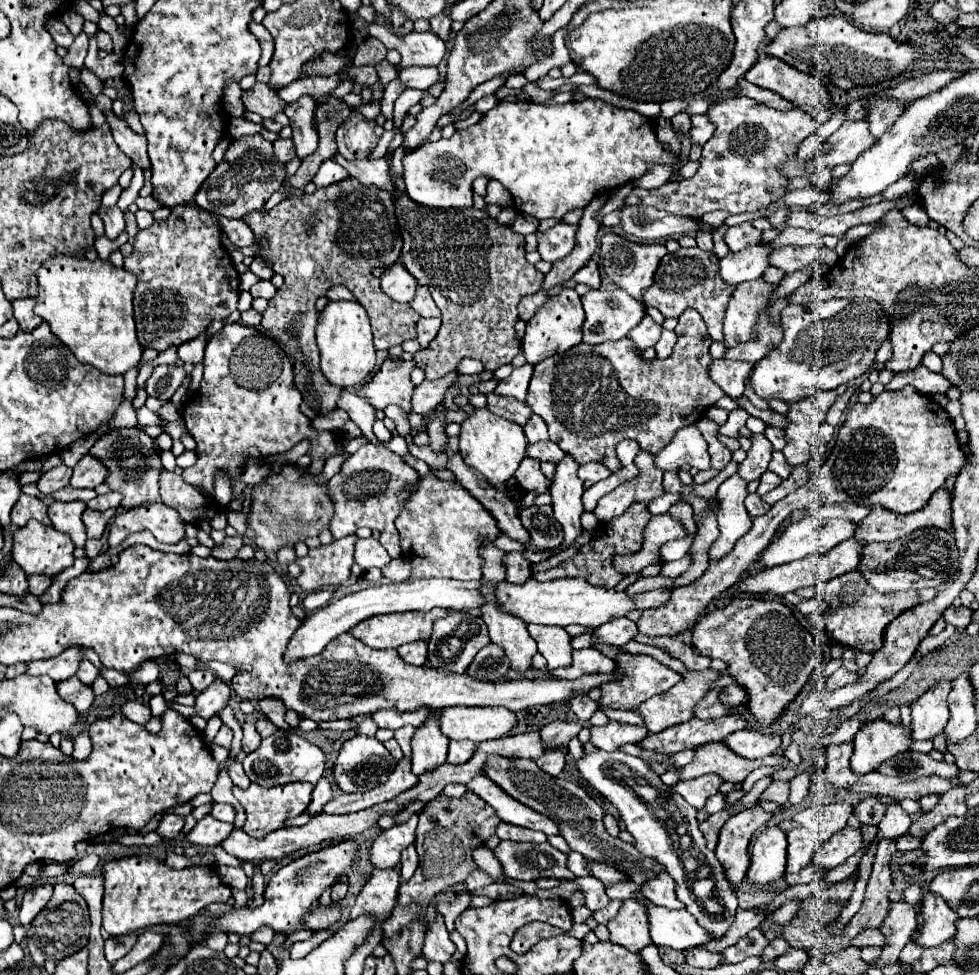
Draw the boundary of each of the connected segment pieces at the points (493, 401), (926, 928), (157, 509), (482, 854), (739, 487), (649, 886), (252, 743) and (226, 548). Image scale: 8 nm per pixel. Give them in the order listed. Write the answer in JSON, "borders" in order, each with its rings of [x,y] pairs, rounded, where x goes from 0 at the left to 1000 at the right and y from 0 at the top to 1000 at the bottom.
{"borders":[[[[496,402],[494,406],[496,406],[496,410],[498,410],[498,418],[501,418],[505,425],[509,425],[509,427],[513,427],[513,429],[519,429],[519,431],[531,435],[531,437],[535,437],[537,431],[541,429],[541,425],[543,425],[541,416],[539,416],[537,412],[527,410],[527,408],[511,406],[511,404],[507,404],[507,402]]],[[[948,915],[946,919],[946,931],[942,935],[944,948],[940,952],[938,962],[934,966],[942,972],[954,972],[964,968],[977,958],[977,944],[979,939],[972,935],[972,931],[964,925],[964,921],[954,919]]],[[[165,515],[147,517],[129,525],[123,525],[116,531],[116,537],[110,546],[110,558],[118,562],[133,544],[151,544],[161,556],[180,558],[188,552],[188,533],[180,523],[168,519]]],[[[496,868],[484,870],[484,872],[482,872],[482,882],[484,882],[484,886],[486,886],[488,890],[492,890],[494,894],[498,894],[501,898],[505,898],[505,901],[515,901],[513,892],[511,892],[511,888],[509,888],[509,882],[507,882],[507,878],[503,876],[501,870],[496,870]]],[[[754,486],[742,490],[735,496],[731,505],[731,513],[735,513],[735,527],[731,527],[735,550],[727,556],[723,564],[723,570],[727,574],[737,574],[752,556],[768,542],[768,531],[760,521],[760,511],[762,494]]],[[[674,894],[670,896],[670,901],[658,905],[658,909],[654,911],[654,915],[664,923],[668,925],[670,929],[678,929],[678,931],[699,931],[699,927],[691,921],[691,915],[688,915],[688,905],[684,901],[682,894]]],[[[249,741],[247,743],[247,749],[249,749],[249,757],[247,757],[247,769],[249,769],[249,773],[255,773],[255,771],[259,771],[264,765],[266,765],[266,753],[261,751],[261,747],[259,747],[259,743],[253,743],[253,741]]],[[[231,550],[227,558],[221,558],[217,564],[215,564],[215,570],[219,572],[241,572],[241,566],[245,564],[247,560],[247,552],[245,550]]]]}

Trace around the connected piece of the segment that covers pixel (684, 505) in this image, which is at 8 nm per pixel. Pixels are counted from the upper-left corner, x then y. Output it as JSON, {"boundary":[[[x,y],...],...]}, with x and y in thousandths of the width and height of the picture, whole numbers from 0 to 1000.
{"boundary":[[[693,513],[684,523],[682,527],[691,529],[691,533],[699,539],[701,548],[709,548],[711,546],[711,535],[707,535],[707,523],[705,523],[705,517],[701,513]]]}

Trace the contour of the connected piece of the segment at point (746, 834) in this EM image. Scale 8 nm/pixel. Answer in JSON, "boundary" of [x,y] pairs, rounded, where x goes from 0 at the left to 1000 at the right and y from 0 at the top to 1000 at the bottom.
{"boundary":[[[770,827],[766,831],[760,831],[748,837],[735,851],[731,878],[735,886],[742,890],[742,898],[748,907],[754,907],[764,892],[764,884],[766,884],[764,864],[768,855],[776,847],[780,847],[787,839],[789,839],[789,833],[782,833],[776,827]]]}

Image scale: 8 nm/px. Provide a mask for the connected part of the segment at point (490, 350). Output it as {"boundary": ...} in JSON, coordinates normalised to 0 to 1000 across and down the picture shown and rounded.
{"boundary":[[[343,156],[339,164],[370,189],[388,191],[404,203],[404,224],[413,244],[413,273],[427,291],[439,297],[445,314],[451,318],[451,336],[447,345],[437,359],[423,363],[423,371],[433,379],[435,388],[445,390],[466,379],[472,367],[492,369],[496,379],[503,382],[521,373],[531,355],[525,341],[525,332],[529,330],[527,314],[533,304],[550,299],[556,289],[556,281],[535,265],[535,242],[523,238],[521,232],[509,230],[496,215],[484,211],[449,215],[429,211],[417,201],[407,201],[396,183],[394,162],[358,166]]]}

